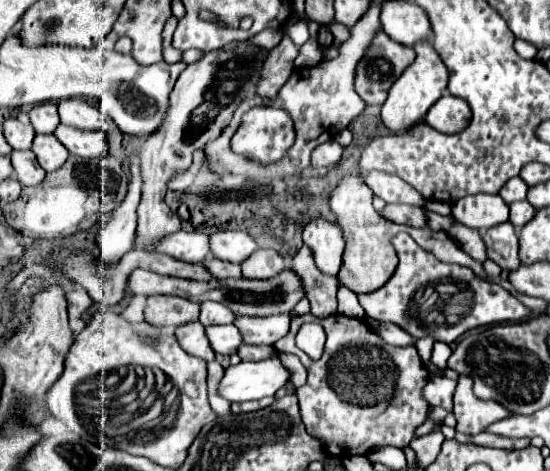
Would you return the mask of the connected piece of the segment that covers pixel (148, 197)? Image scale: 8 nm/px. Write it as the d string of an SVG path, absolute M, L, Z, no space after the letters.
M249 41L237 43L233 49L205 53L199 61L187 65L179 75L175 89L171 93L171 105L165 117L165 123L157 133L153 133L141 147L141 203L137 207L139 225L137 225L137 249L155 251L155 243L181 229L181 219L173 213L163 197L167 193L167 183L179 173L189 169L193 153L205 147L209 141L217 139L225 129L225 123L233 117L233 111L241 105L243 99L255 95L255 87L261 81L263 61L269 51L253 45Z

